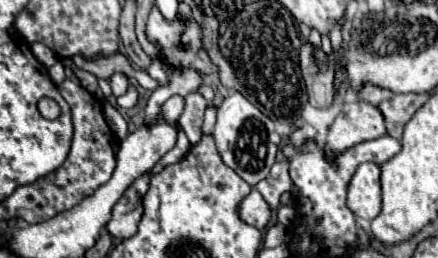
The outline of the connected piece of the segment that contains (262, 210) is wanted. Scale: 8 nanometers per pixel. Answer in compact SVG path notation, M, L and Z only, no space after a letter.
M252 189L252 193L240 205L240 217L256 229L264 229L270 221L270 205L256 189Z

